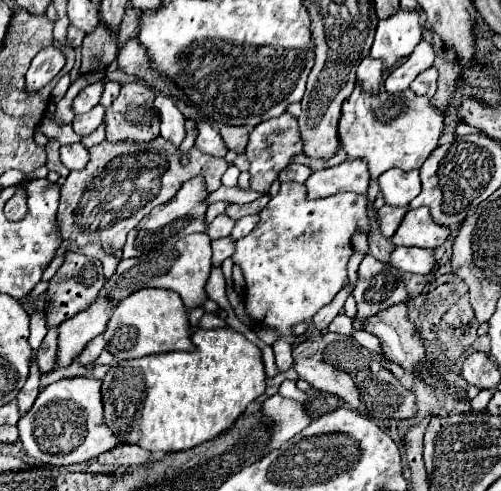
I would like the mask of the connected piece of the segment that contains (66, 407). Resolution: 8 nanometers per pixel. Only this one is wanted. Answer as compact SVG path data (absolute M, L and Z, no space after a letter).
M74 377L48 385L34 407L18 421L24 451L46 465L76 465L118 447L122 439L112 433L104 421L100 379Z

